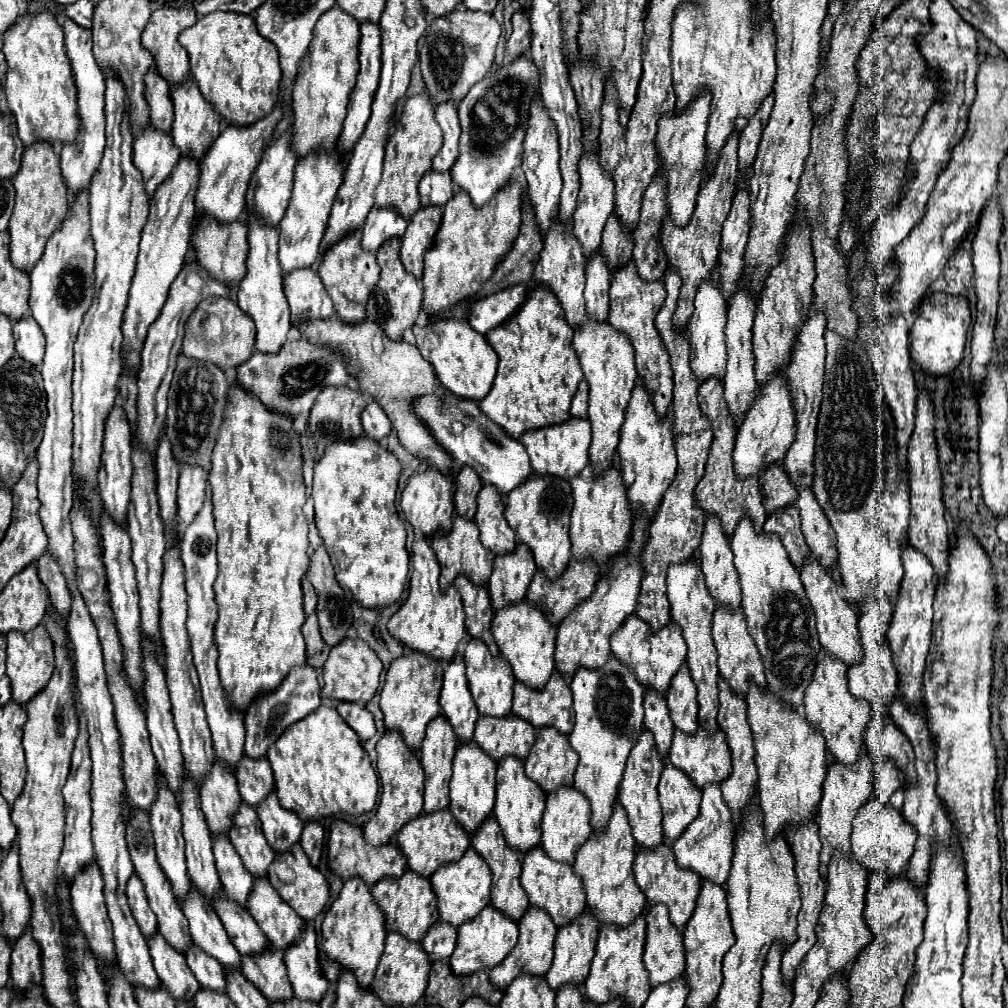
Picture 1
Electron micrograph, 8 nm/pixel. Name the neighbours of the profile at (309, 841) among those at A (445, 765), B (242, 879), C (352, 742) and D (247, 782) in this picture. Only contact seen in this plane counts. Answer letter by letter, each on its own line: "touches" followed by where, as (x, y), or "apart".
A: apart
B: apart
C: touches (312, 820)
D: apart

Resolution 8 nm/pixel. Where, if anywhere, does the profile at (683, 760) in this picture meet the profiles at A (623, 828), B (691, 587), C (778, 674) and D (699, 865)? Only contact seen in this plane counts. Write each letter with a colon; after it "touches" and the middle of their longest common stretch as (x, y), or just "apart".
A: apart
B: touches (706, 728)
C: apart
D: touches (711, 782)

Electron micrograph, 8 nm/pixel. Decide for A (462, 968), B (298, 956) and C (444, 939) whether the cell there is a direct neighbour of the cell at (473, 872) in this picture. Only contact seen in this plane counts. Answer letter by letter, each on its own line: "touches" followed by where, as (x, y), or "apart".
A: touches (473, 916)
B: apart
C: touches (447, 922)

